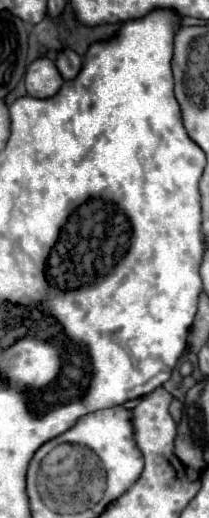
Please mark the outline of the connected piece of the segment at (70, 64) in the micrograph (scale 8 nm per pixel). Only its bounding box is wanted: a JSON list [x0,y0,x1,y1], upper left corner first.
[55,49,83,81]

